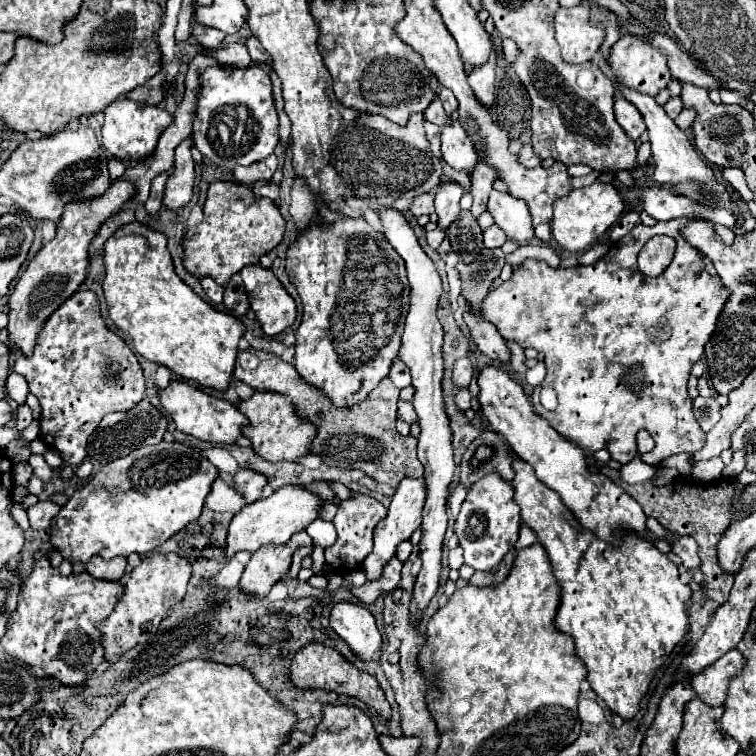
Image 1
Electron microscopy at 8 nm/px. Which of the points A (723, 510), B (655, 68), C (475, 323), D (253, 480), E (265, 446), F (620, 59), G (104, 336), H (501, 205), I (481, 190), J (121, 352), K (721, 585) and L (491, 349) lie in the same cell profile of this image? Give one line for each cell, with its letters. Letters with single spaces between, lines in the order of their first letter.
A K
B F
C L
D
E
G J
H
I

